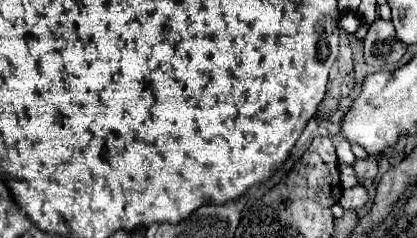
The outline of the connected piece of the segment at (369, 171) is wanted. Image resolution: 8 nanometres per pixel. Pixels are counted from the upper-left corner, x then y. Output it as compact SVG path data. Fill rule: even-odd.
M368 157L366 161L356 161L354 171L358 179L374 179L376 177L376 157Z

